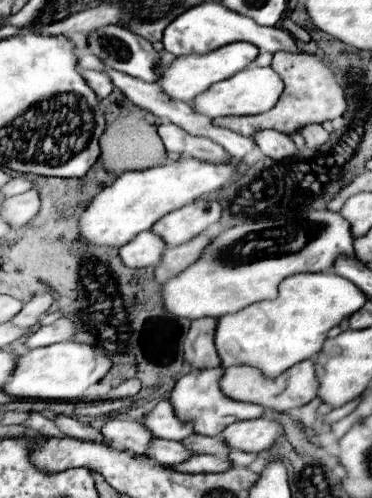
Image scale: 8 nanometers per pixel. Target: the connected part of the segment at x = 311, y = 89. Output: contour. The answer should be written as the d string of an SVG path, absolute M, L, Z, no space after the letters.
M281 50L281 52L275 52L271 68L285 82L285 90L283 90L279 102L275 104L275 108L271 108L263 114L257 114L257 116L221 116L221 118L215 118L217 126L231 128L233 132L239 132L243 136L251 136L257 130L267 130L267 128L283 132L283 134L293 134L301 126L315 124L315 122L321 124L325 120L333 120L333 118L343 116L345 106L347 106L345 92L343 92L341 82L337 80L337 76L333 74L331 66L325 60L311 56L311 54L305 54L305 52L291 54L291 52Z

